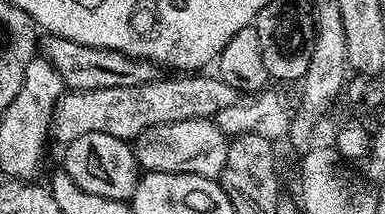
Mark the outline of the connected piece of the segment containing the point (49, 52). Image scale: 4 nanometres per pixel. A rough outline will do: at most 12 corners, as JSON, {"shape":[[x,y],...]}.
{"shape":[[42,34],[69,91],[143,85],[158,64]]}

